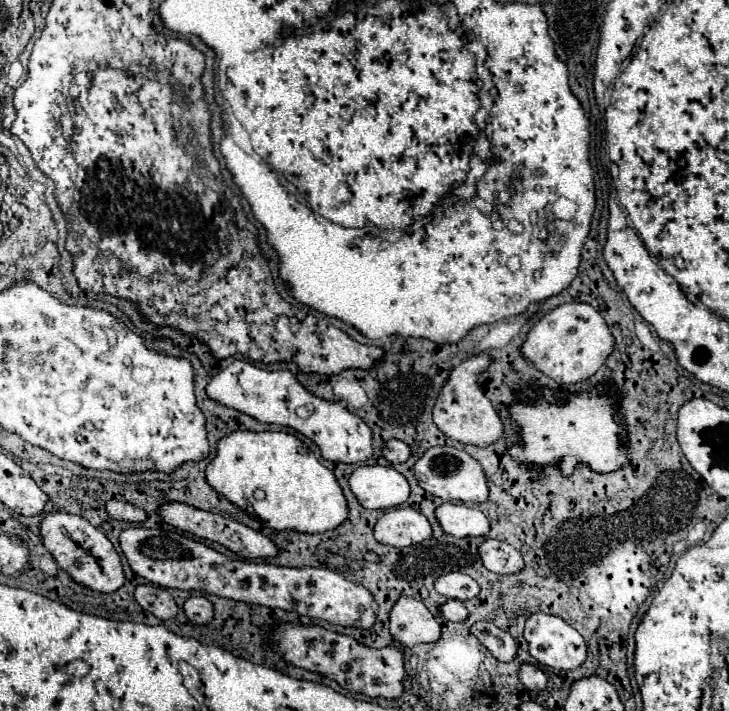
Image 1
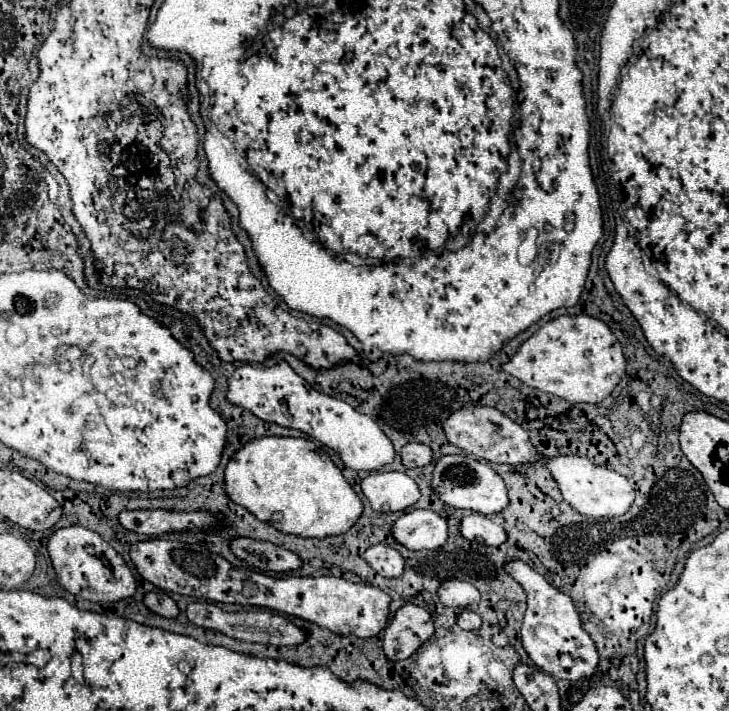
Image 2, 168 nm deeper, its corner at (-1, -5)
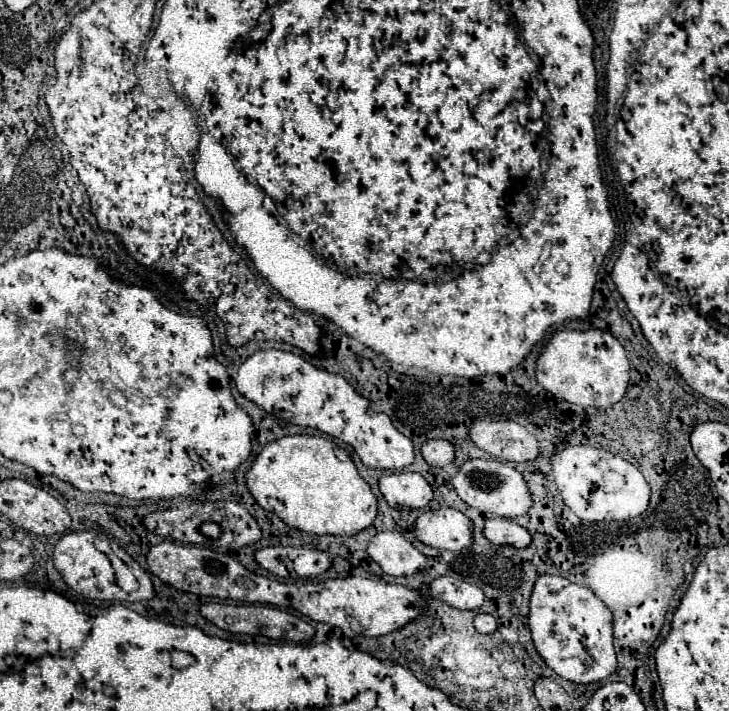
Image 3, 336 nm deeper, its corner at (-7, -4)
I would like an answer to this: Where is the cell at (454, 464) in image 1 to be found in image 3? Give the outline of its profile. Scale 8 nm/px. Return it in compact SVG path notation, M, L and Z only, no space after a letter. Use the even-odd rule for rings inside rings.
M471 459L471 461L465 461L457 475L451 479L453 487L457 489L457 495L473 509L479 509L483 513L491 513L491 515L497 515L497 517L507 517L507 519L513 519L513 517L519 517L519 515L525 515L531 507L531 491L523 479L523 475L513 469L511 465L503 463L503 461L497 461L497 459Z

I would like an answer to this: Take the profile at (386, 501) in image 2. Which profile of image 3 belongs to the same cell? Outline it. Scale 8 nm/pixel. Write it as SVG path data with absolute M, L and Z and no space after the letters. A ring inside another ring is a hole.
M389 473L379 479L379 489L395 509L419 509L433 499L431 485L419 473Z

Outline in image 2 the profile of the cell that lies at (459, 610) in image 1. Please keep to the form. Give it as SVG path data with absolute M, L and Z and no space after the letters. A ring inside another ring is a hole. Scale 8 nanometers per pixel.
M463 610L463 612L457 614L457 624L463 630L477 630L481 626L481 618L471 610Z

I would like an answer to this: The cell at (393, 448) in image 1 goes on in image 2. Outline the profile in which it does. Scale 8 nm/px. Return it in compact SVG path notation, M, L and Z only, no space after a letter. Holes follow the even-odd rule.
M411 442L401 448L399 456L401 456L401 464L405 468L417 468L417 466L425 466L431 462L431 448L425 444Z

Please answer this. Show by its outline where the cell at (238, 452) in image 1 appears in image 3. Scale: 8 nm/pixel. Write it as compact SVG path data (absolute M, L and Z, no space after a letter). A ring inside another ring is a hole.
M287 435L269 443L247 471L247 487L265 511L275 513L289 527L315 535L357 535L377 517L377 497L373 495L369 483L359 475L349 453L330 438L319 435Z

